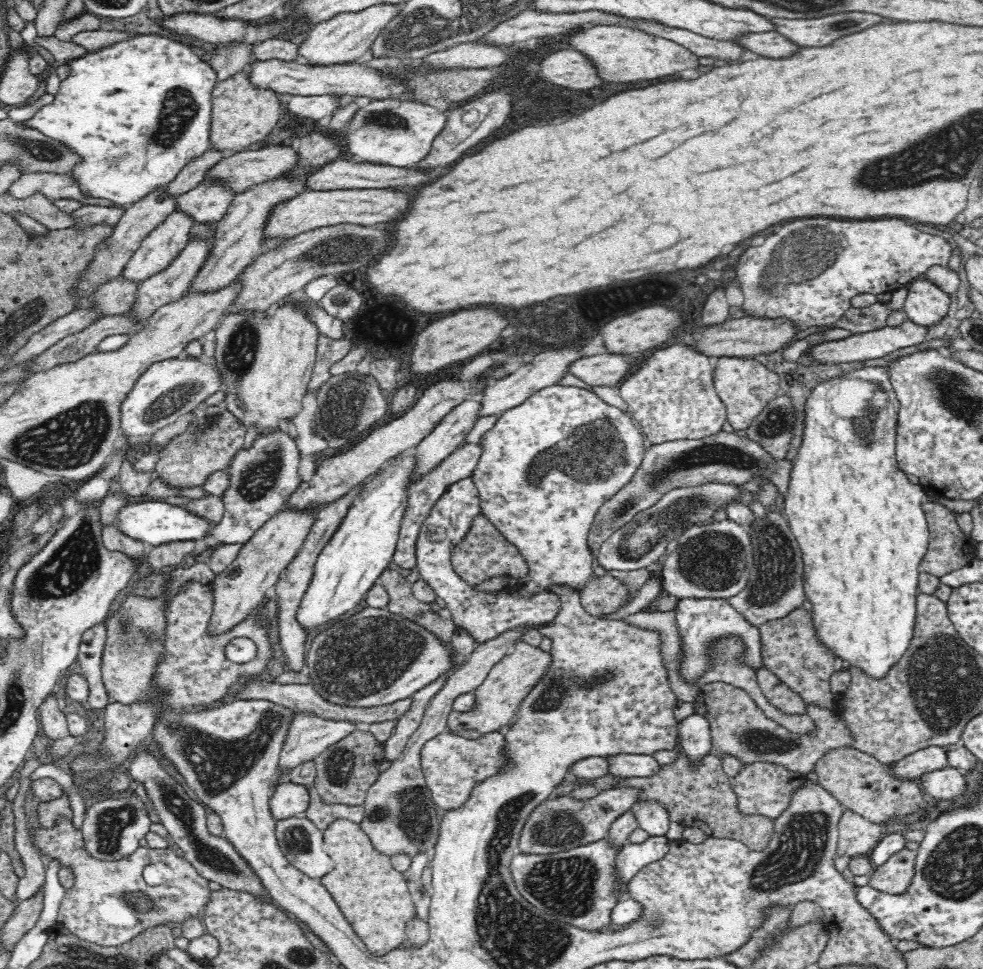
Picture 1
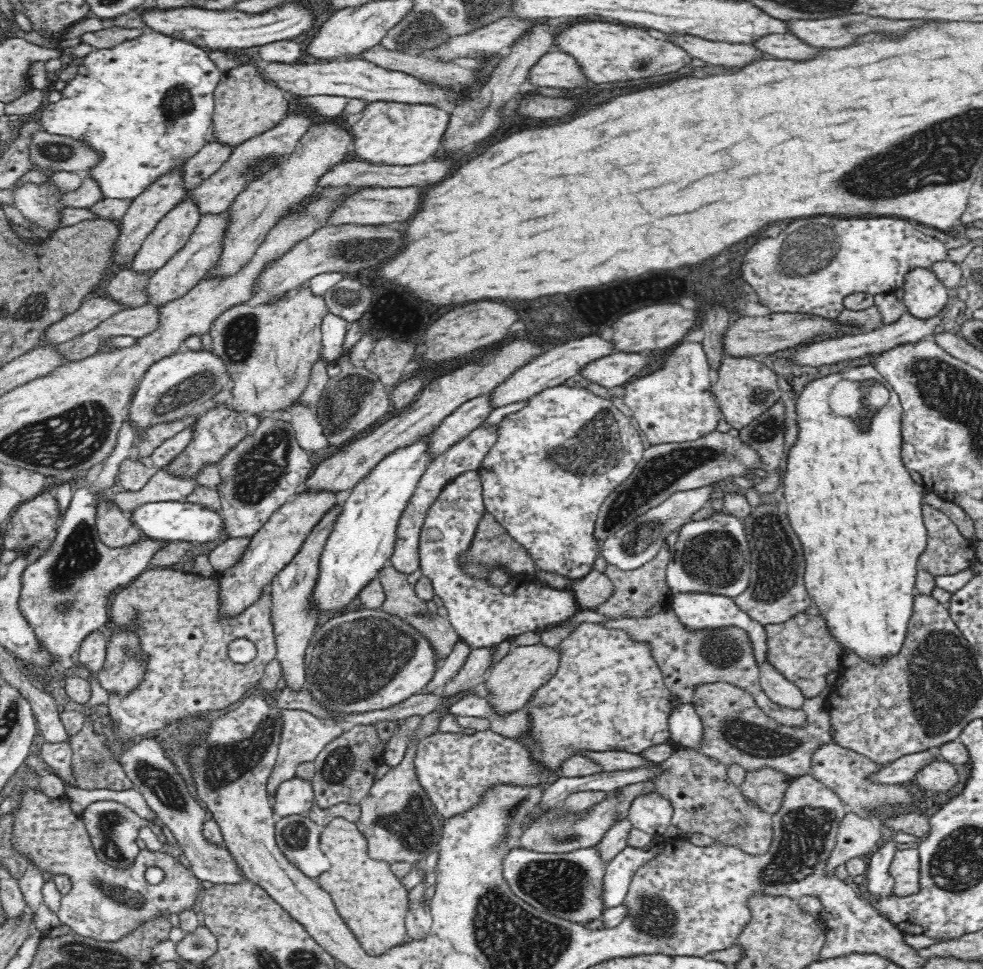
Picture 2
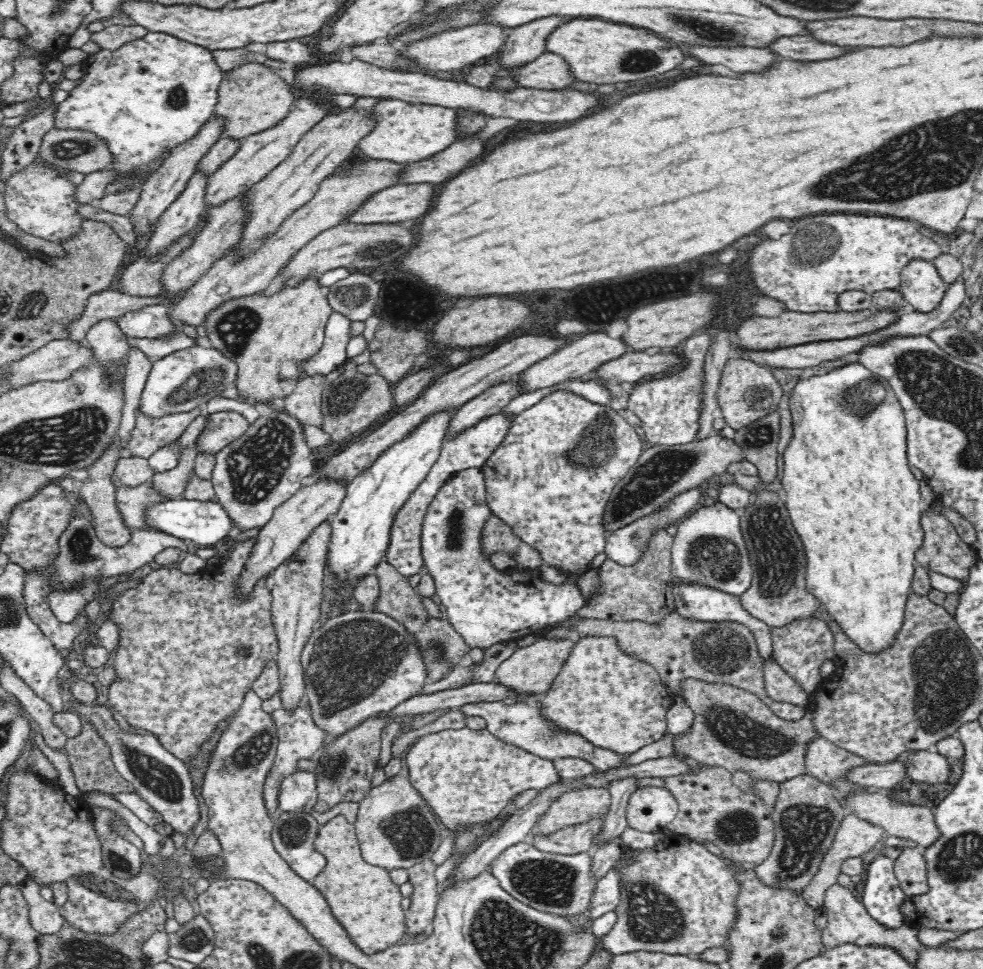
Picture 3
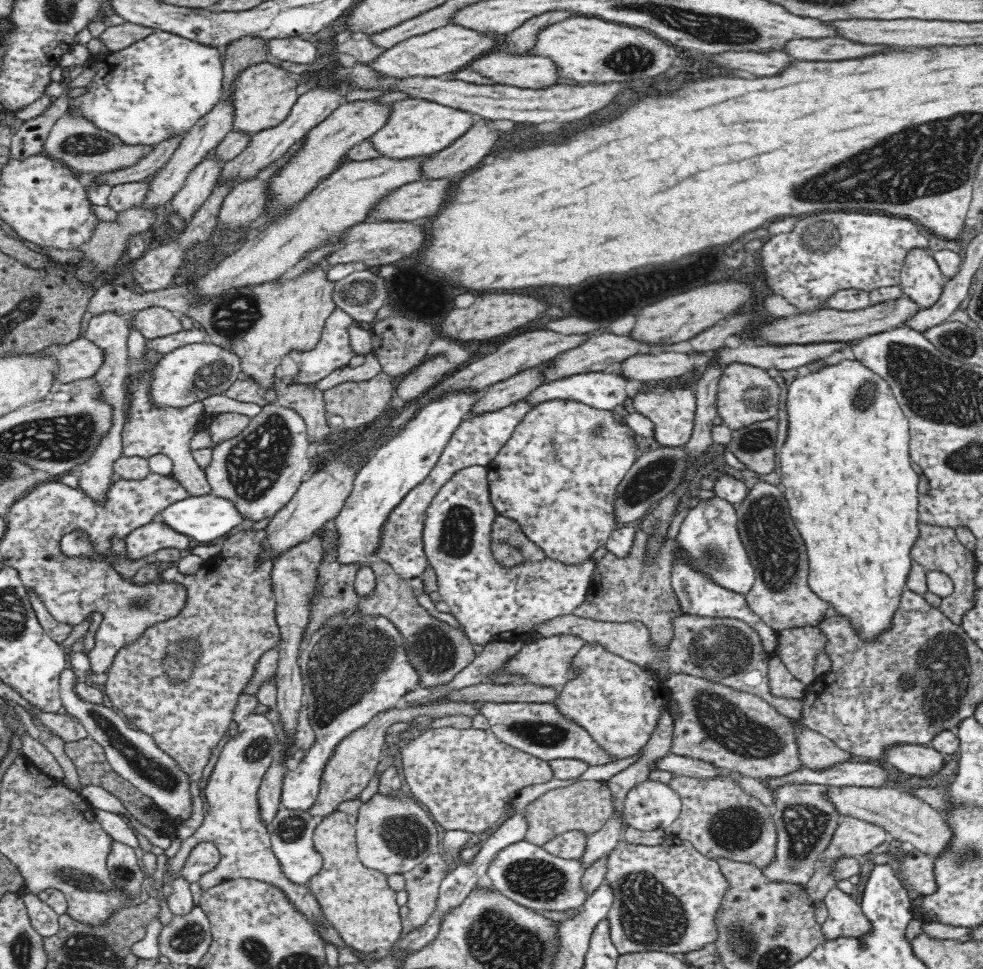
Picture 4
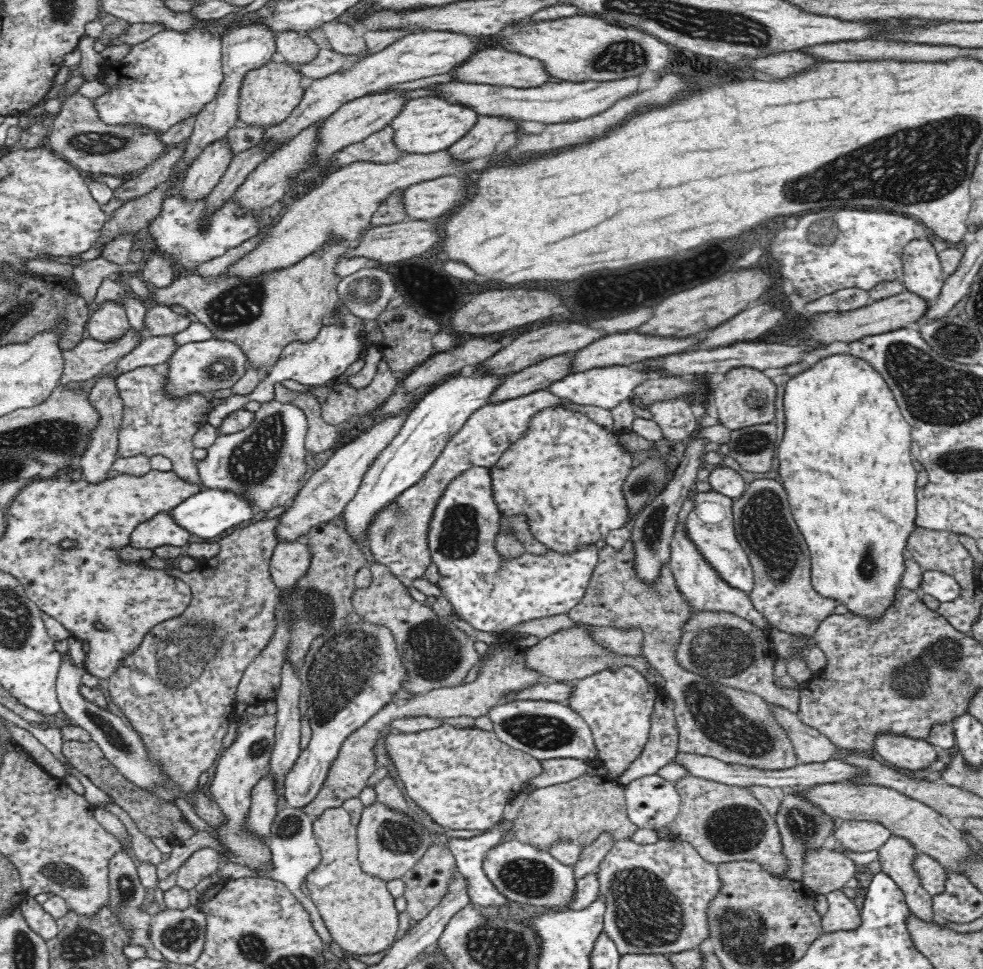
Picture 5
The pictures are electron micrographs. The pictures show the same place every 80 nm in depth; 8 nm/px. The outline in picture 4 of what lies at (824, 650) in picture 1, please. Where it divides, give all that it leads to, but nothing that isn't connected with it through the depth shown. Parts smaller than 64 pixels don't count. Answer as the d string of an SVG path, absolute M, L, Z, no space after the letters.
M818 627L782 630L777 634L776 655L796 679L810 685L818 678L815 659L826 642Z

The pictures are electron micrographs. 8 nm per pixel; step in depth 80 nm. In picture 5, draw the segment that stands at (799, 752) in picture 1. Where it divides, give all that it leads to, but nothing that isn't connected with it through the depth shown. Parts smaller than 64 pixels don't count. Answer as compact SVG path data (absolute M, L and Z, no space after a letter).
M626 541L622 548L612 548L608 544L602 544L598 553L597 565L588 584L581 602L574 609L571 609L567 616L575 625L616 628L621 632L640 630L643 633L643 656L662 676L664 680L663 690L675 704L674 710L679 731L679 752L713 756L728 764L757 766L764 770L784 770L784 768L798 764L797 754L794 752L789 737L776 722L776 719L772 717L768 703L761 696L718 683L716 679L698 676L698 674L680 667L677 648L682 642L682 636L684 636L684 626L688 624L690 617L696 616L700 611L692 609L692 605L680 593L669 565L664 565L659 579L653 585L648 585L638 578L636 571L634 571L632 541Z

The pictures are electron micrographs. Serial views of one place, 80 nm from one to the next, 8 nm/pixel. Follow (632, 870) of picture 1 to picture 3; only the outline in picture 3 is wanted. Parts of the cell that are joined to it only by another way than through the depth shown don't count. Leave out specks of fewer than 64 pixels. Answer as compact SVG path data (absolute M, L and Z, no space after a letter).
M612 868L606 878L598 881L590 898L586 915L592 920L612 912L620 902L619 874Z

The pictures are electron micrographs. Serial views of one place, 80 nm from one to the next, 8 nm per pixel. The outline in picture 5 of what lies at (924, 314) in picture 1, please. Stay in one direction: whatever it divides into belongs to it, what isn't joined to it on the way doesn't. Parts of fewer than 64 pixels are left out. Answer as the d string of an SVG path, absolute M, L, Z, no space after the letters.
M928 237L909 242L903 251L903 278L905 289L932 302L943 287L946 274L939 253Z

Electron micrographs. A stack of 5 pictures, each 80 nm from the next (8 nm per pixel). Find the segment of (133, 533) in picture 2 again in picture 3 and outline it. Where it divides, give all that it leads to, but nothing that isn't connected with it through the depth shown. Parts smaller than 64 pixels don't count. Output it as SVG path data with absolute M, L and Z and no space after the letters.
M114 434L110 446L100 454L100 458L96 458L90 466L86 466L87 477L80 481L80 487L77 489L81 498L89 506L93 520L95 520L95 533L97 537L106 545L112 548L120 548L130 540L131 530L124 527L118 505L116 505L116 493L114 484L112 483L112 474L114 473L115 466L118 459L124 456L126 450L122 448L119 436Z

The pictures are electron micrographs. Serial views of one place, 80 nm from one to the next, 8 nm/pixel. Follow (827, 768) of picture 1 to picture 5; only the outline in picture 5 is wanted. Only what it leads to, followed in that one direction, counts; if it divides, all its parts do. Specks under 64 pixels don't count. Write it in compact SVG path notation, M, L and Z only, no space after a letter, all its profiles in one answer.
M769 703L768 709L789 737L797 754L798 763L826 762L836 759L840 750L818 730L804 724L796 712Z

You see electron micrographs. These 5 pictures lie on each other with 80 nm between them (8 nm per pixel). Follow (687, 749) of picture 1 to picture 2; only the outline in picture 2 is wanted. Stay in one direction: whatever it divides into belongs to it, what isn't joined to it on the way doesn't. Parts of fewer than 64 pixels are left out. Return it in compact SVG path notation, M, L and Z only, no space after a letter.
M678 702L668 717L668 727L674 745L696 749L702 743L702 721L691 703Z

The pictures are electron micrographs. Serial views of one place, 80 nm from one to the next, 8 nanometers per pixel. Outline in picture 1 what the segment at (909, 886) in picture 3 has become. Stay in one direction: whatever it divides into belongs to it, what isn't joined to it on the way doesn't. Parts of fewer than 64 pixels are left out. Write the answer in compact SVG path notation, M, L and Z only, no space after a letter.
M904 848L869 876L869 885L882 893L904 894L915 874L917 850Z

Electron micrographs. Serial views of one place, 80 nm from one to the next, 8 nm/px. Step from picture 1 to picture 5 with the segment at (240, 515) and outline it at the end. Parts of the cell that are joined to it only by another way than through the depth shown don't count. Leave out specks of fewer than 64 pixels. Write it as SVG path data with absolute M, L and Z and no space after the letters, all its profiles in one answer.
M275 399L264 402L250 426L232 434L219 434L202 460L192 460L200 482L207 488L243 494L264 512L290 504L300 490L300 479L306 472L307 424L307 416L295 404Z

